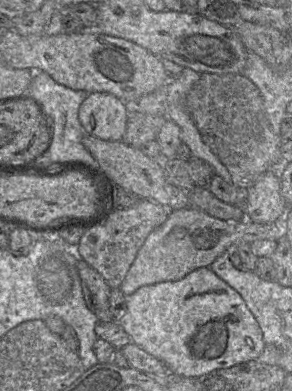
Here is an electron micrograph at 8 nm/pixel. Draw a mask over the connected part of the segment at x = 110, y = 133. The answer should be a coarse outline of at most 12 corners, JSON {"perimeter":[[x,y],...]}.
{"perimeter":[[93,92],[79,107],[85,134],[121,141],[125,102]]}

